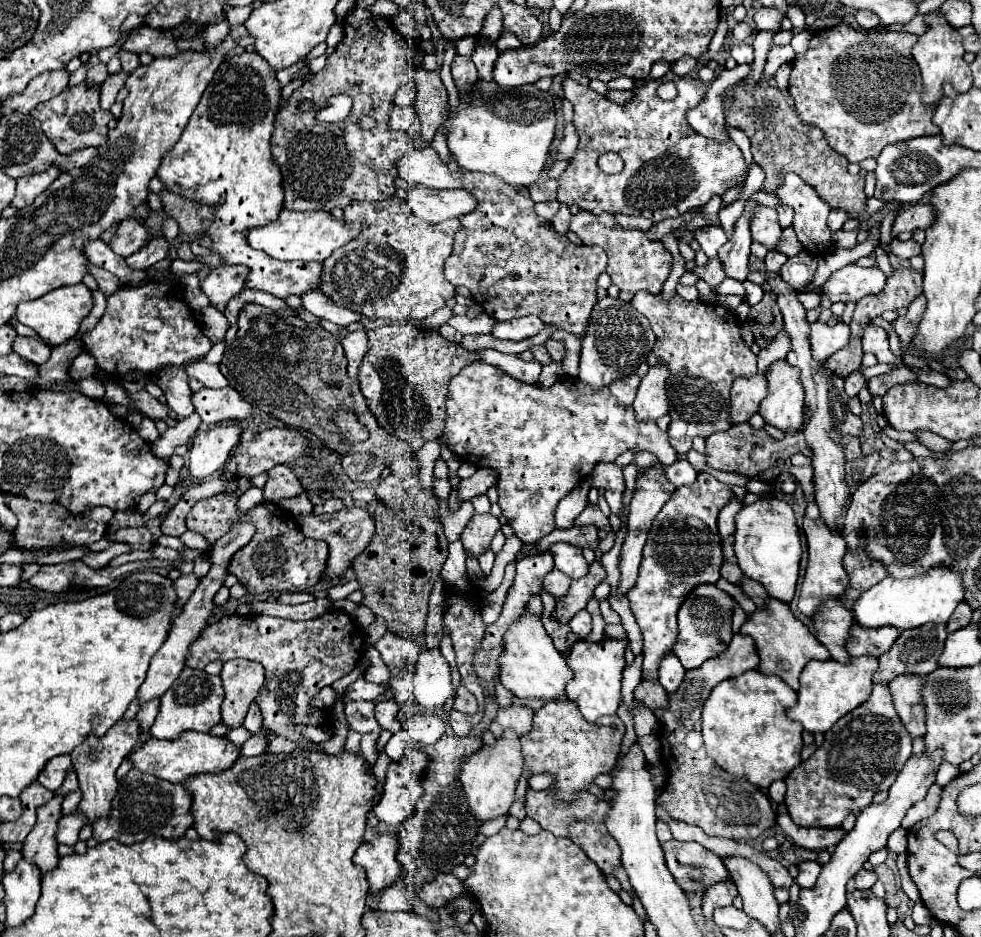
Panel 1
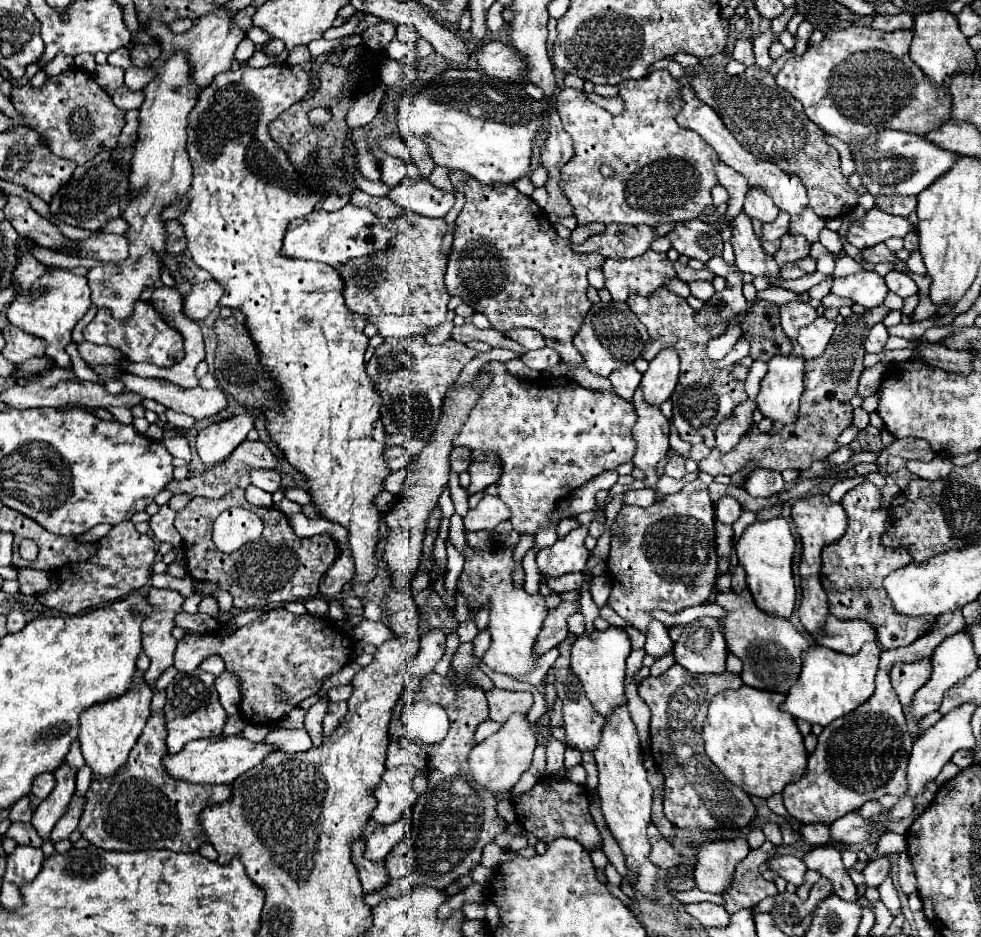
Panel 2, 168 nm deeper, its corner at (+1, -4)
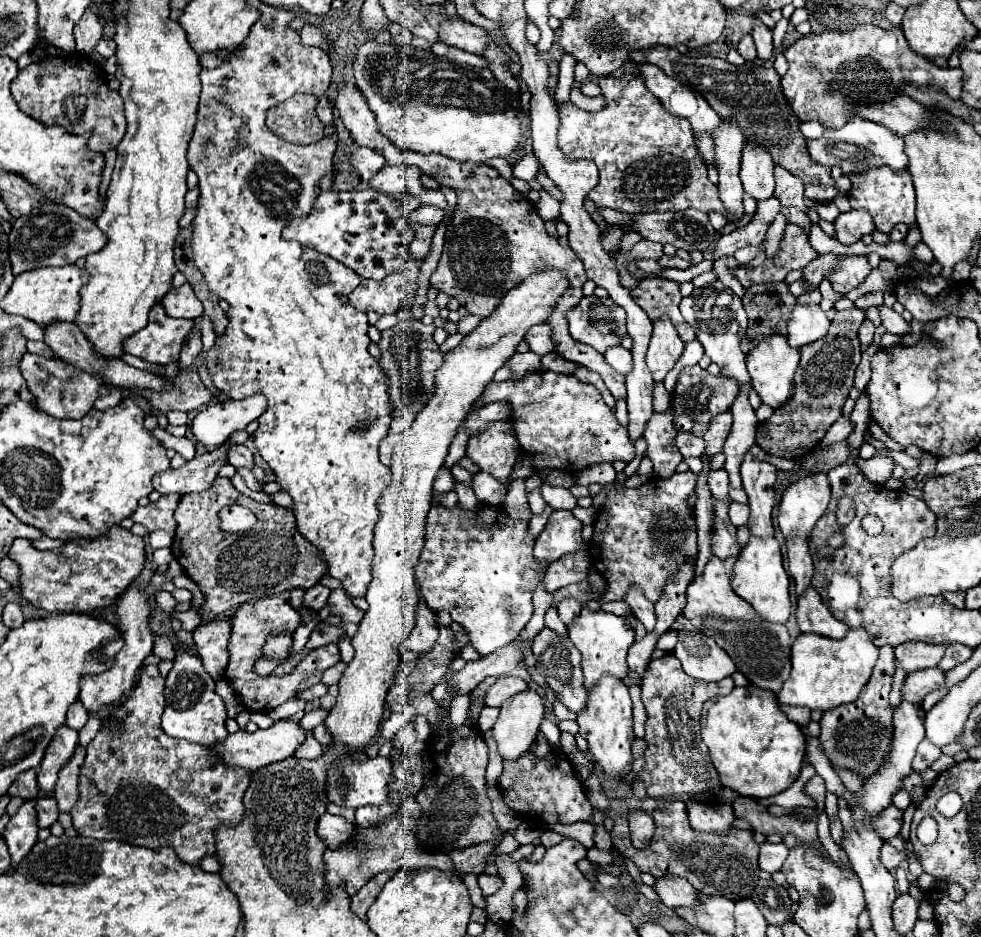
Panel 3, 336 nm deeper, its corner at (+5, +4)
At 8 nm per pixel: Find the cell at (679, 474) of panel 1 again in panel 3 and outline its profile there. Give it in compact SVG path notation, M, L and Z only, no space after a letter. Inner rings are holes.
M670 406L670 410L662 414L654 412L650 422L646 422L646 430L644 430L644 438L648 442L646 456L652 460L654 476L658 478L670 478L682 460L682 454L670 448L678 432L672 420L674 420L674 408Z

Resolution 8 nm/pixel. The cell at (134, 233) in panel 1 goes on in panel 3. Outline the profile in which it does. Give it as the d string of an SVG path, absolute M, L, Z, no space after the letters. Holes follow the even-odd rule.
M44 202L42 206L34 208L28 216L16 218L12 222L10 266L14 270L14 276L44 266L66 266L74 264L78 258L102 250L104 244L106 244L106 234L96 226L94 220L82 218L64 204Z

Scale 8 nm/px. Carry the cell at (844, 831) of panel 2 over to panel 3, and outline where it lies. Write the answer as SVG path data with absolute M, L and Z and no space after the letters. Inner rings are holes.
M888 806L878 818L872 820L872 826L878 830L878 834L884 840L898 836L898 832L902 828L902 810L896 806Z

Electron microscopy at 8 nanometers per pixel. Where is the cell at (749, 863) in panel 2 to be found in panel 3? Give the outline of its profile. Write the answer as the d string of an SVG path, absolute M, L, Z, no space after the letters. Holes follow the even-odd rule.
M670 800L668 808L656 808L654 810L654 838L644 848L634 848L630 840L630 826L626 818L616 818L614 828L610 830L614 848L628 860L632 860L642 872L648 872L652 876L664 876L664 874L676 874L686 878L698 892L708 896L724 896L730 900L742 900L748 898L758 884L758 844L754 842L752 832L748 830L730 830L730 834L694 834L690 822L686 804L682 800Z

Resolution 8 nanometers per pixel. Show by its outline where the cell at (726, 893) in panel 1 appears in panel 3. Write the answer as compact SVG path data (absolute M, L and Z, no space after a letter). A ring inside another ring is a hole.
M688 800L690 824L698 832L716 832L726 834L732 828L734 814L730 804L702 804L698 800Z

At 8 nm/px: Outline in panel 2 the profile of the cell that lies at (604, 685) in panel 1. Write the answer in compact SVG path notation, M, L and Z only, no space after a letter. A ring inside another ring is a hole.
M610 626L608 630L600 632L594 630L594 636L586 638L580 636L576 638L574 646L572 646L572 672L576 674L576 678L582 682L582 688L586 692L586 698L592 702L594 710L598 714L602 714L604 718L610 716L610 712L616 706L626 704L624 698L624 670L626 670L626 658L632 650L630 646L630 638L622 628Z

